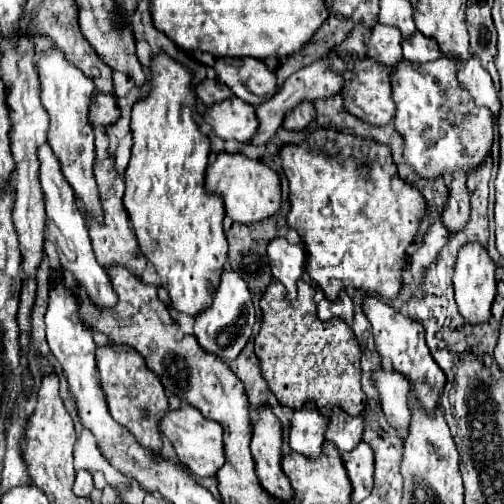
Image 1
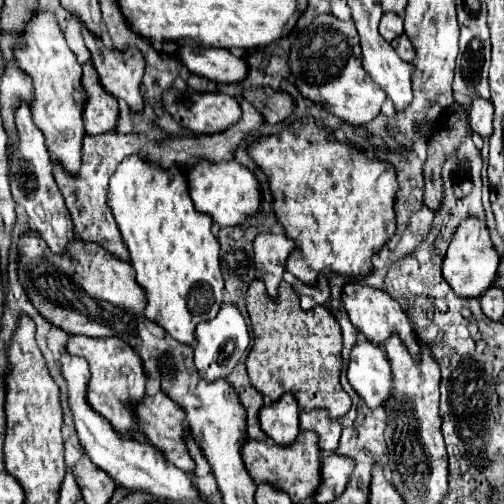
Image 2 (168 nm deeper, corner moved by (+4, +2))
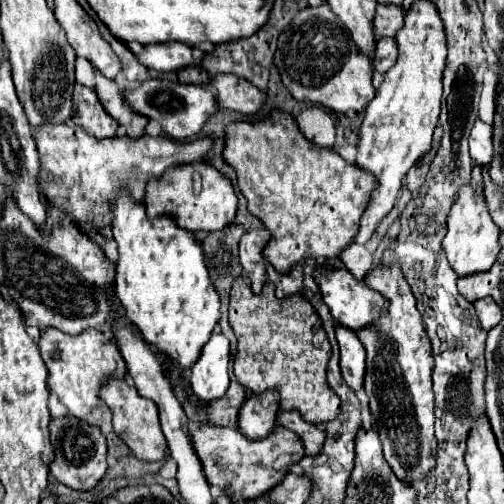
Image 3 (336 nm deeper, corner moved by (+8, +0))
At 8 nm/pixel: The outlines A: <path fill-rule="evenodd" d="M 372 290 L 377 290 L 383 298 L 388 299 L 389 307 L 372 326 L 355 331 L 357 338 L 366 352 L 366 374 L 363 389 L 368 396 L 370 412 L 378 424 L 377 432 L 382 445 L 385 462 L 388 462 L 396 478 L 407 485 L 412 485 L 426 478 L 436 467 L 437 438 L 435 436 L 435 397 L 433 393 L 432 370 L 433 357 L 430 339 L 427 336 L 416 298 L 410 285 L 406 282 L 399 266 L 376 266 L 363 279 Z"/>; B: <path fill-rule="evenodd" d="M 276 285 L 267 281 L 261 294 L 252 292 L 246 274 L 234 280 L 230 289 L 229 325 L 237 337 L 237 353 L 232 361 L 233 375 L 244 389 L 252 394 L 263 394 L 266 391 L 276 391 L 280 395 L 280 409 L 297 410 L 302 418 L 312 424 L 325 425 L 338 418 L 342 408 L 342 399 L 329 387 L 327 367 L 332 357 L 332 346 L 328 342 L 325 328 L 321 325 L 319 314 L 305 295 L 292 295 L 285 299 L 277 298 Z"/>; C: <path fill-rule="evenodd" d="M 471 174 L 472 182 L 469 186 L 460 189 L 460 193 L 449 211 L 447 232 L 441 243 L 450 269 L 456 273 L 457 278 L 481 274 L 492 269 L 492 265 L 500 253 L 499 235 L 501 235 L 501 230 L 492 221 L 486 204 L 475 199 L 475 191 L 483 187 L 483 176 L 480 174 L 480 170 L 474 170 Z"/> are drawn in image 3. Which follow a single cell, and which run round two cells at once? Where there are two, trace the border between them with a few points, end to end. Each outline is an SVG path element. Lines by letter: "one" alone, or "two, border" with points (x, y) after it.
A: one
B: one
C: one

